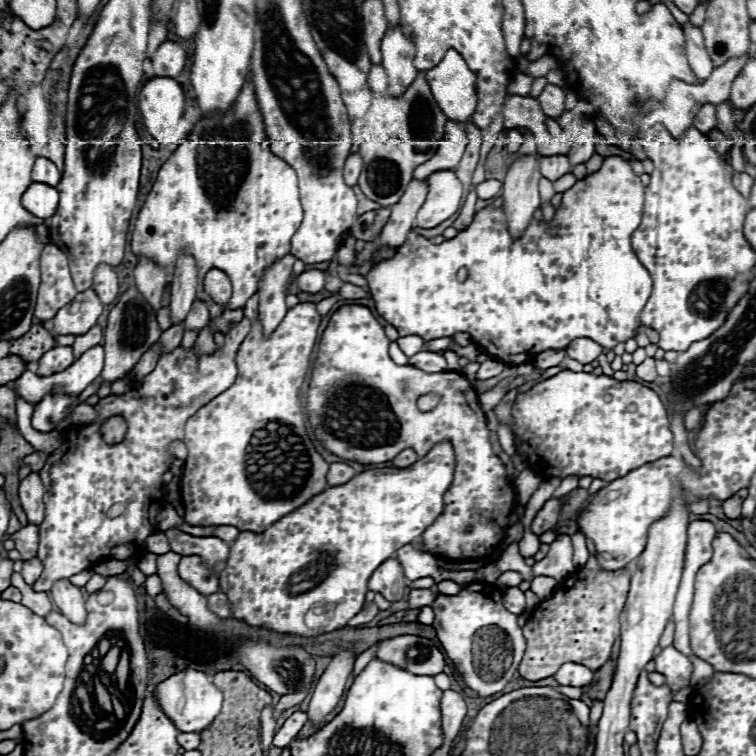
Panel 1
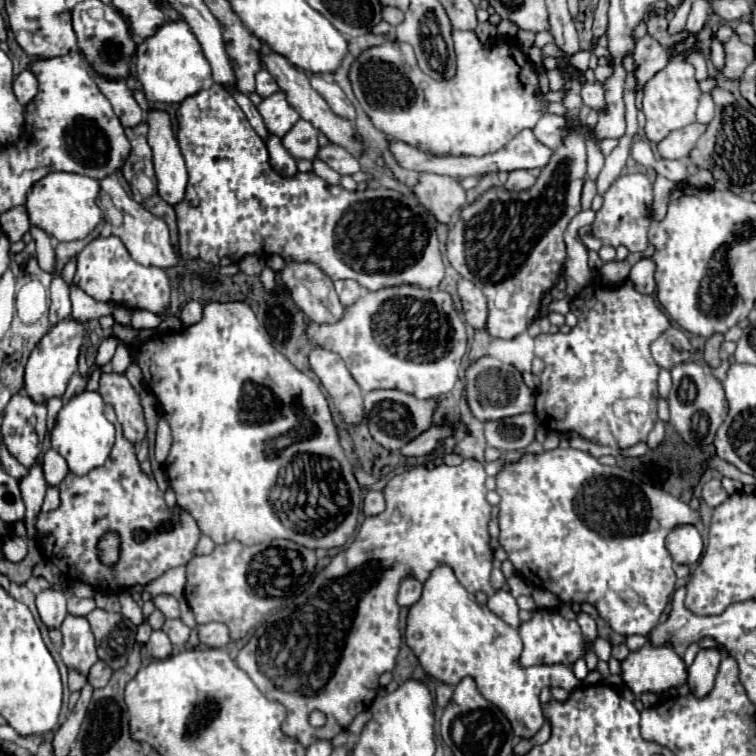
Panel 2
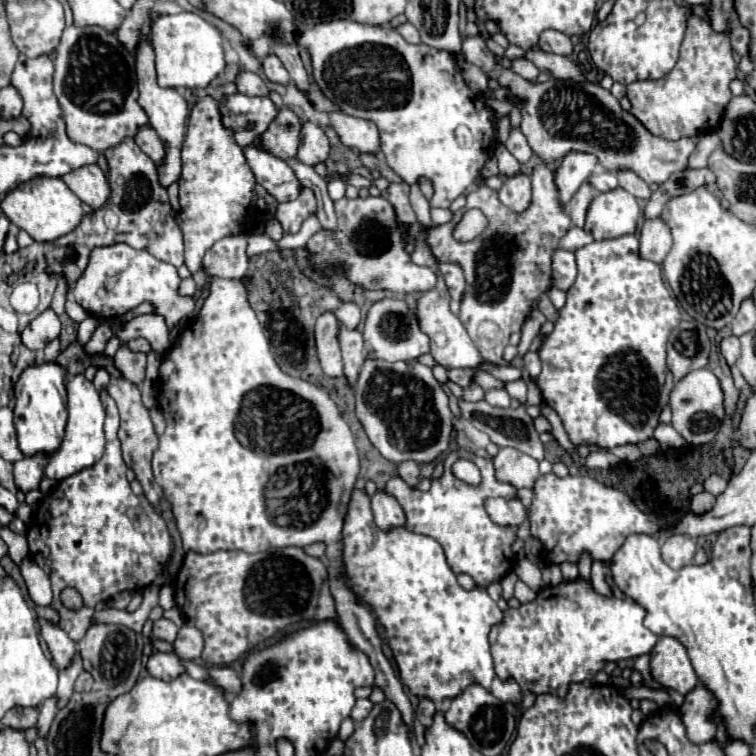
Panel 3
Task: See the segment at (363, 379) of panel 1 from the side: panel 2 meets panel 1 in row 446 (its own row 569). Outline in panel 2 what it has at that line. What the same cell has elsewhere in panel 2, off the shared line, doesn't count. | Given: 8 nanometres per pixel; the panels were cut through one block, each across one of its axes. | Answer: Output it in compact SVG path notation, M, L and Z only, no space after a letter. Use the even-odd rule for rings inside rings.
M464 460L460 466L436 466L432 470L426 470L424 466L420 468L412 468L412 470L406 470L398 476L394 476L382 490L382 494L386 496L386 510L380 512L378 516L370 516L366 518L366 522L360 526L360 532L356 536L356 540L340 554L336 554L332 558L332 562L314 578L314 584L310 584L306 590L304 590L304 598L298 600L298 606L294 606L292 610L280 610L280 612L274 612L272 616L268 616L268 620L256 630L256 634L248 640L248 644L238 652L236 656L236 664L240 670L244 670L252 682L260 688L260 692L268 698L268 700L274 700L274 702L280 702L284 708L286 708L286 720L282 722L282 732L290 738L294 738L298 744L302 744L304 748L308 748L310 744L314 744L316 740L330 740L334 738L336 734L340 734L342 730L346 730L350 726L350 722L354 720L356 714L364 712L370 708L378 688L380 688L380 676L388 670L394 668L394 660L398 656L398 650L400 650L400 644L402 644L402 636L400 636L400 628L398 628L398 618L400 618L400 606L396 602L396 596L398 596L398 586L402 582L404 576L412 574L414 578L418 578L420 582L424 582L430 572L438 566L438 564L448 564L458 582L468 590L468 592L486 592L488 596L492 596L496 590L490 586L490 570L492 570L492 550L490 550L490 534L488 534L488 522L490 522L490 514L492 514L492 506L488 504L486 500L486 486L484 486L484 480L486 480L486 472L484 472L484 464L480 464L478 460ZM314 710L320 710L324 712L326 716L326 724L320 726L320 728L314 728L310 726L310 714Z

